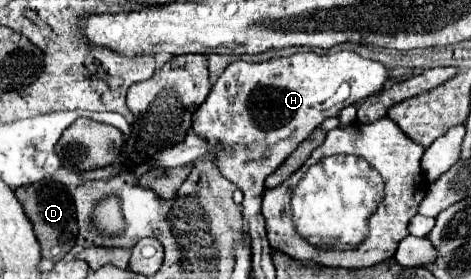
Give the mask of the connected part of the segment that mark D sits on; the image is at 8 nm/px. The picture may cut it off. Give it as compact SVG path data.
M40 181L40 183L18 187L16 197L20 205L24 207L26 217L34 225L34 235L42 247L42 257L50 261L64 259L64 255L74 247L76 235L78 235L78 225L74 217L74 201L72 201L70 191L62 183Z

